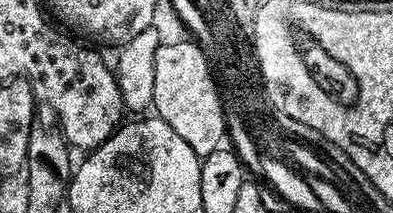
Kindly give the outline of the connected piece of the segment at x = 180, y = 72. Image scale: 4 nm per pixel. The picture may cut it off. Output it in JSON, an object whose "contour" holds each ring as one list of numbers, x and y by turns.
{"contour":[[195,40,168,41,154,55,154,99,151,108,201,158,221,148,226,141,223,107,216,78,212,76,204,50]]}

